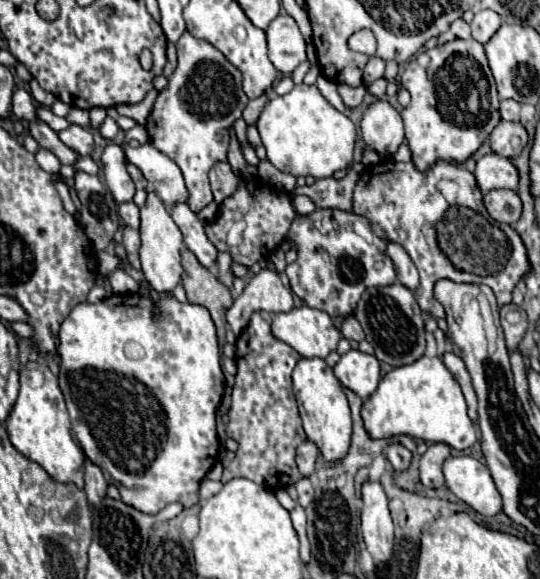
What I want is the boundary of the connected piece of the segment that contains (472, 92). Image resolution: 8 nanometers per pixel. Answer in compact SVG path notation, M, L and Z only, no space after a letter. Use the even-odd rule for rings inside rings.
M457 39L423 51L405 65L401 85L411 93L411 103L401 117L419 171L427 171L439 159L451 163L469 159L501 121L495 79L483 47L473 39Z

